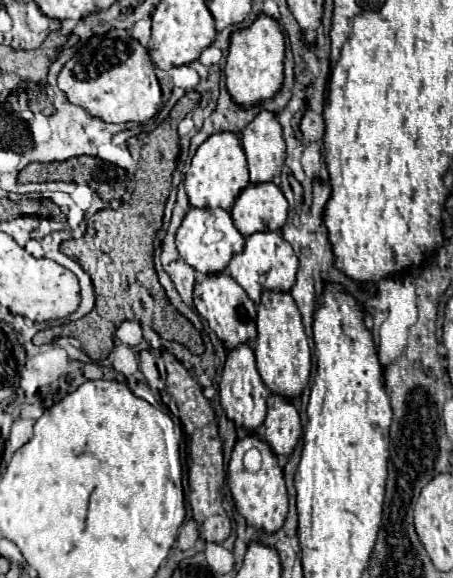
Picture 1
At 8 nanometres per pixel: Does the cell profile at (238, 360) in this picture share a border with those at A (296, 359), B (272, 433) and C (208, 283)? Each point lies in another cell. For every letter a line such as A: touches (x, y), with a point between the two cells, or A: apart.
A: touches (259, 372)
B: touches (266, 410)
C: touches (240, 345)

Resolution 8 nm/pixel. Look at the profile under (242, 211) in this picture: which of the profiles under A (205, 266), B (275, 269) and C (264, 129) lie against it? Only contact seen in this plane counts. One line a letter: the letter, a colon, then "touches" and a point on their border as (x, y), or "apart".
A: touches (235, 225)
B: touches (262, 230)
C: touches (263, 182)

